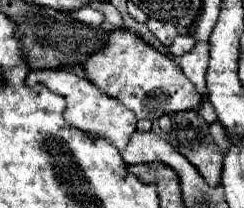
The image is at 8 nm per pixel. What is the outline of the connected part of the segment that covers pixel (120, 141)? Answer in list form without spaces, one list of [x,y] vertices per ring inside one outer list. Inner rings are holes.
[[[34,70],[28,76],[28,84],[34,86],[36,82],[44,82],[52,92],[62,94],[66,98],[66,122],[92,134],[92,136],[104,136],[110,138],[112,144],[122,152],[126,148],[126,142],[130,140],[132,132],[136,130],[136,116],[130,112],[122,102],[112,100],[112,96],[106,96],[100,88],[96,88],[88,78],[78,76],[70,70]]]

